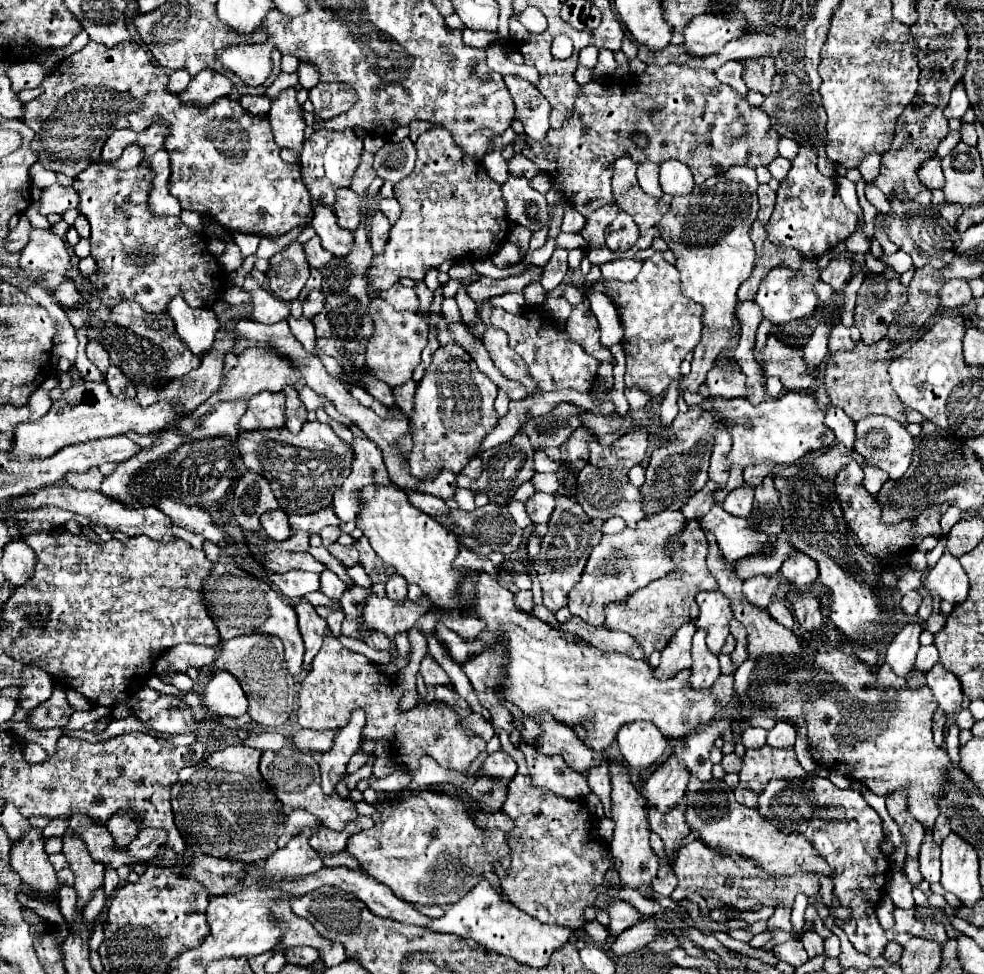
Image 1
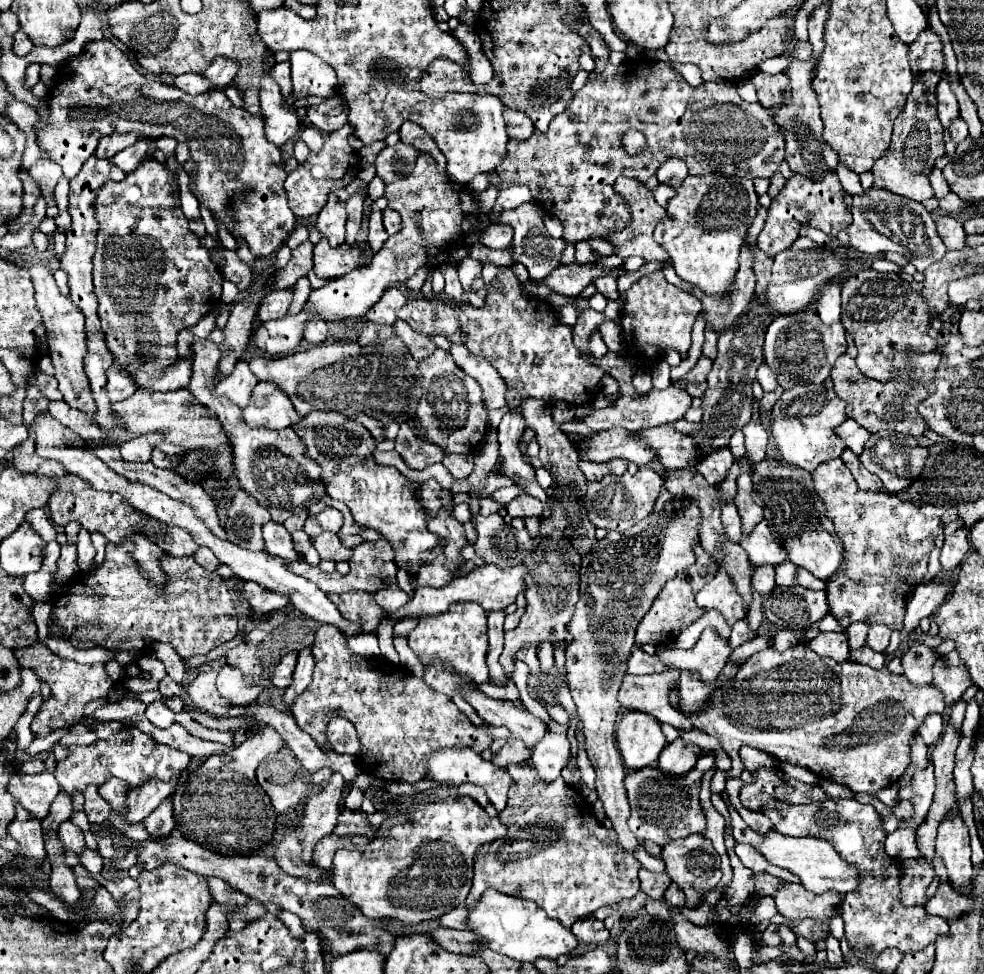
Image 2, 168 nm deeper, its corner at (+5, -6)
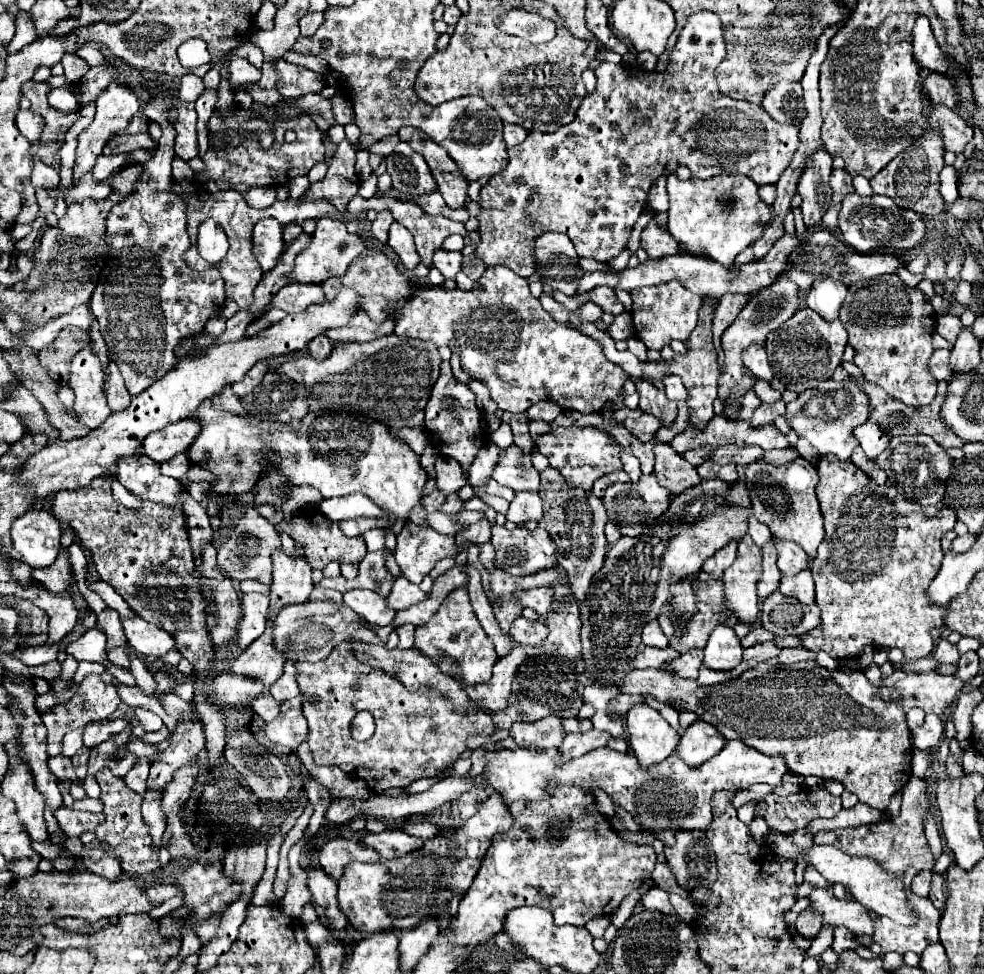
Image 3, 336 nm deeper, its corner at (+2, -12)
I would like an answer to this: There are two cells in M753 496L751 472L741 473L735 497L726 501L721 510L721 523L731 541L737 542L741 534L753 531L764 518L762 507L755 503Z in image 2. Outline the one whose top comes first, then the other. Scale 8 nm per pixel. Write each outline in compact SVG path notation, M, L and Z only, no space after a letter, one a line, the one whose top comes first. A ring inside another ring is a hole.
M751 472L741 473L737 479L737 491L732 501L742 520L742 529L744 533L751 532L763 520L762 507L755 503L755 488L752 484Z
M726 501L725 504L722 505L721 523L726 536L731 541L737 542L737 540L739 540L741 537L741 534L744 532L741 531L742 520L740 518L738 509L736 508L735 502Z

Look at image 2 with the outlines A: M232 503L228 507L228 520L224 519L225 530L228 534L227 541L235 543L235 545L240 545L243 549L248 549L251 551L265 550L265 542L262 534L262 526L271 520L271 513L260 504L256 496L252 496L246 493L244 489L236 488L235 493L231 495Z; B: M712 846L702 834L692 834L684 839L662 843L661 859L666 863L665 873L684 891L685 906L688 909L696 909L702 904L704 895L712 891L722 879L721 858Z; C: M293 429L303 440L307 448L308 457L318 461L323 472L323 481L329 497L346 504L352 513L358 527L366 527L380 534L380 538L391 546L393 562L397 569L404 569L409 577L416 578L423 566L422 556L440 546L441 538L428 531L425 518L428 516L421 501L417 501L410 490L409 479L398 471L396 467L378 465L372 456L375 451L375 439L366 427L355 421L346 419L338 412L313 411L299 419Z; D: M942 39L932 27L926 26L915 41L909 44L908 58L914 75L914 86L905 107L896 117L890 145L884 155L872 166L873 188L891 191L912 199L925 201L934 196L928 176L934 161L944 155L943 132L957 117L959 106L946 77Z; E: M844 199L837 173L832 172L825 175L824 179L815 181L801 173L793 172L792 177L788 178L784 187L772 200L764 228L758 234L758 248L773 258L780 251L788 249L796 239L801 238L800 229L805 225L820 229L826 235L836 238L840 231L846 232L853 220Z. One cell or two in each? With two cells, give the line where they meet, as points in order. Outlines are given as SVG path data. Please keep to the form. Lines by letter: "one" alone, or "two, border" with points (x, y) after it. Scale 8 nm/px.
A: one
B: one
C: one
D: two, border (945, 77), (937, 84), (935, 89), (937, 117), (945, 127)
E: one

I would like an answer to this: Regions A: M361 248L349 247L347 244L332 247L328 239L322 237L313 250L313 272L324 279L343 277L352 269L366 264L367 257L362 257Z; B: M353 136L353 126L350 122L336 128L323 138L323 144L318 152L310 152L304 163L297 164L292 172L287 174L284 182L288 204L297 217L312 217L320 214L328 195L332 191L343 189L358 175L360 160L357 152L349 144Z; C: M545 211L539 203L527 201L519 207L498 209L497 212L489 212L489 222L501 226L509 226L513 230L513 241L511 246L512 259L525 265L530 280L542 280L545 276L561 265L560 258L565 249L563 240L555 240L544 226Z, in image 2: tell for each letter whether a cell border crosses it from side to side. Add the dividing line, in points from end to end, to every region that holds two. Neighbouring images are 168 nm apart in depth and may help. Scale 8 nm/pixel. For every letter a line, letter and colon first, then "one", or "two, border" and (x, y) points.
A: one
B: one
C: one

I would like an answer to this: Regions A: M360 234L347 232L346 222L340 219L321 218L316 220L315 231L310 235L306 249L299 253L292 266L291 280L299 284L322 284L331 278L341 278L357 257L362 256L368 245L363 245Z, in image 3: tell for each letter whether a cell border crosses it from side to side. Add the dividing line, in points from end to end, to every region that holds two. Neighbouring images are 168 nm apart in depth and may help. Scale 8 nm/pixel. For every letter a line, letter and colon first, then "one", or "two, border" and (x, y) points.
A: one

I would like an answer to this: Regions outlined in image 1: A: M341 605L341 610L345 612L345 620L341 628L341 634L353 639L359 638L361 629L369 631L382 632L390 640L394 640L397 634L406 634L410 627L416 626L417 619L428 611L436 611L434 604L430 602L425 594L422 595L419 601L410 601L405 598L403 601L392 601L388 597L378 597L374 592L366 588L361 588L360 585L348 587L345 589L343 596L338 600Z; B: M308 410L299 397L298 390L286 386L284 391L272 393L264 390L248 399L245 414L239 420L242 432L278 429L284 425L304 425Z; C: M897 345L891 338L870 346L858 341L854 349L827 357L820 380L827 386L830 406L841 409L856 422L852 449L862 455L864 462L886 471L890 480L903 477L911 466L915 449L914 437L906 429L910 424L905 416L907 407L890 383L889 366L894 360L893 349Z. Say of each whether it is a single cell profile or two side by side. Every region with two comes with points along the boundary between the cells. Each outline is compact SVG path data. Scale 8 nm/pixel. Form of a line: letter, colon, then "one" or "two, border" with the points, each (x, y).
A: two, border (367, 592), (362, 602), (361, 623), (363, 627)
B: two, border (284, 391), (284, 408), (285, 424)
C: two, border (856, 422), (869, 414), (884, 414), (905, 426)

